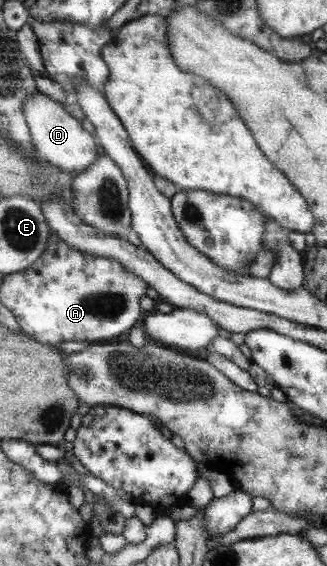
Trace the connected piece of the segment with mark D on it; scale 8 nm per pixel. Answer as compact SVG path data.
M37 89L35 95L27 95L24 104L25 118L32 130L32 142L36 146L40 157L68 172L73 177L85 171L97 160L97 144L95 138L83 129L82 122L68 114L59 101Z

